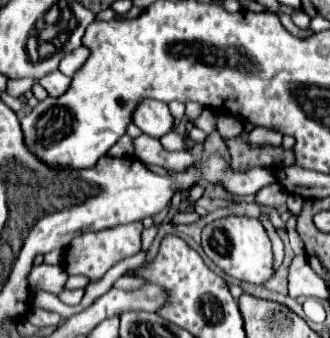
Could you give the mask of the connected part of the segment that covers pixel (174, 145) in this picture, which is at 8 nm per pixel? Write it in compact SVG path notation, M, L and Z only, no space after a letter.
M174 131L164 135L160 139L160 142L162 146L169 151L184 151L185 149L185 144L182 136Z

